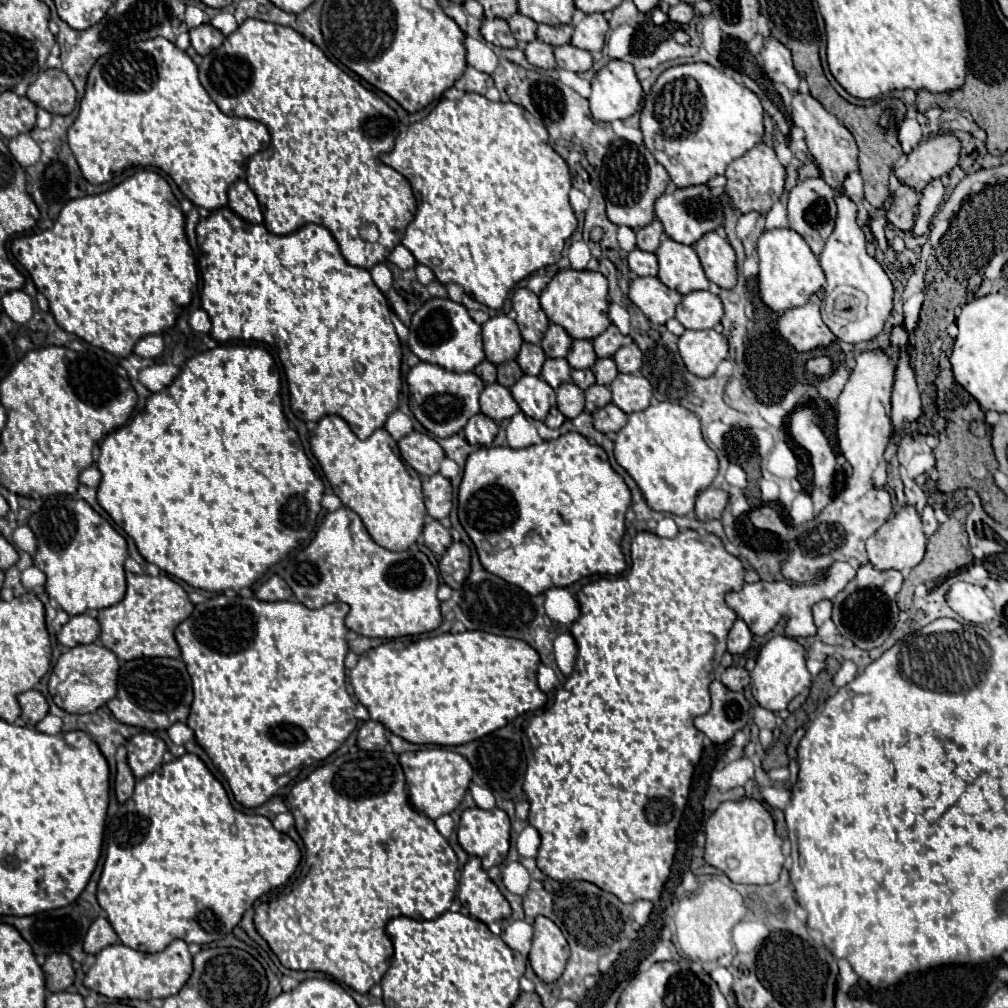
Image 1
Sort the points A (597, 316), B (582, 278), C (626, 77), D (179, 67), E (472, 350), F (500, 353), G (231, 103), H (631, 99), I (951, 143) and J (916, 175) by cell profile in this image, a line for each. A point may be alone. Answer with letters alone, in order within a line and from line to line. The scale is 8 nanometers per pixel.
A B
C H
D
E
F
G
I J

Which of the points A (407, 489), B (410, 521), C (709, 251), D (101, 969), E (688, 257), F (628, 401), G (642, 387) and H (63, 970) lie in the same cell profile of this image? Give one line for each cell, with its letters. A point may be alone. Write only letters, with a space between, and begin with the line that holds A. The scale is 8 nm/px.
A B
C
D
E
F G
H

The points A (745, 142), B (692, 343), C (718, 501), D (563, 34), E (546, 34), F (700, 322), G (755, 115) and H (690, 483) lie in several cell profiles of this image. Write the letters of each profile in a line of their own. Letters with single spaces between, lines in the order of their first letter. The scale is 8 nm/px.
A G
B
C
D E
F
H

